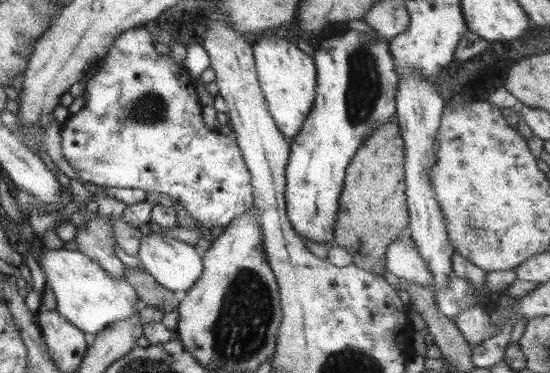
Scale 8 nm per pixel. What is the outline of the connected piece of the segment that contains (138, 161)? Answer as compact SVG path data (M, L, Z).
M142 26L134 29L120 31L107 48L104 58L94 64L94 74L85 81L83 95L84 103L81 109L69 114L65 121L60 125L60 148L62 156L70 167L76 172L80 182L96 185L98 187L110 188L130 188L140 189L145 193L154 192L156 194L166 194L174 203L179 202L183 210L188 212L192 222L196 223L196 228L222 228L223 230L240 215L248 213L253 206L252 186L250 176L242 161L242 155L232 137L223 136L211 131L201 119L201 104L198 102L195 85L196 81L187 73L182 63L176 63L169 55L160 55L154 49L155 41L152 35Z

